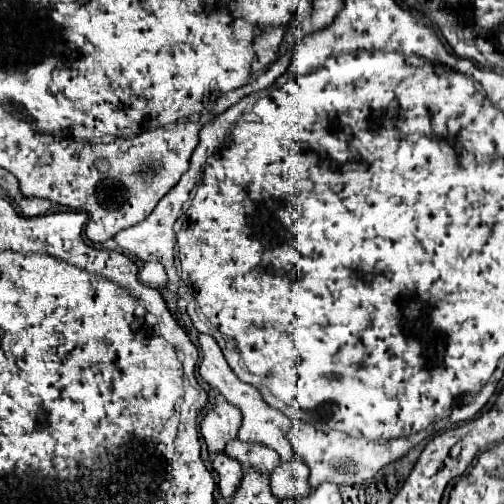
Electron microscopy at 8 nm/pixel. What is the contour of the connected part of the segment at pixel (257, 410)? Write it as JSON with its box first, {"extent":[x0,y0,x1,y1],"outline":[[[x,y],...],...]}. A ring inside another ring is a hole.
{"extent":[198,334,294,462],"outline":[[[198,334],[198,342],[200,342],[200,350],[202,350],[202,362],[200,362],[200,376],[202,376],[202,380],[212,390],[220,392],[232,406],[240,408],[240,412],[242,412],[242,426],[240,426],[238,438],[242,442],[258,442],[258,444],[264,444],[264,446],[276,450],[282,462],[292,460],[294,452],[292,452],[290,442],[286,440],[286,434],[292,428],[292,422],[288,420],[288,416],[284,416],[280,410],[274,410],[272,406],[268,408],[266,402],[262,402],[262,396],[260,396],[258,390],[254,390],[250,384],[244,384],[244,382],[240,382],[236,378],[236,374],[230,370],[230,366],[226,362],[218,342],[212,336]]]}

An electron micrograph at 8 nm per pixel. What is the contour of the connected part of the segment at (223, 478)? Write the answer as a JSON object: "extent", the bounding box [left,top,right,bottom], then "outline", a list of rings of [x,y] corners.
{"extent":[212,454,242,498],"outline":[[[218,454],[212,464],[218,474],[218,490],[222,498],[232,498],[242,480],[242,466],[238,466],[238,462],[234,462],[232,458],[226,458],[226,454]]]}

